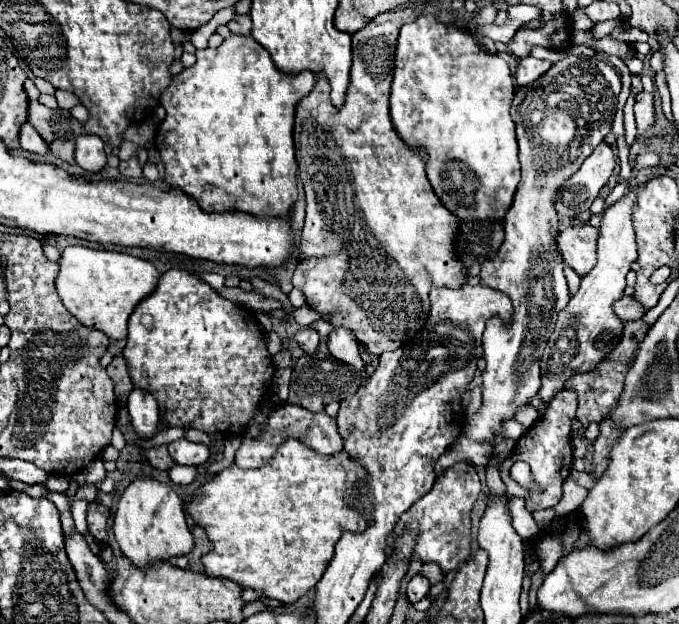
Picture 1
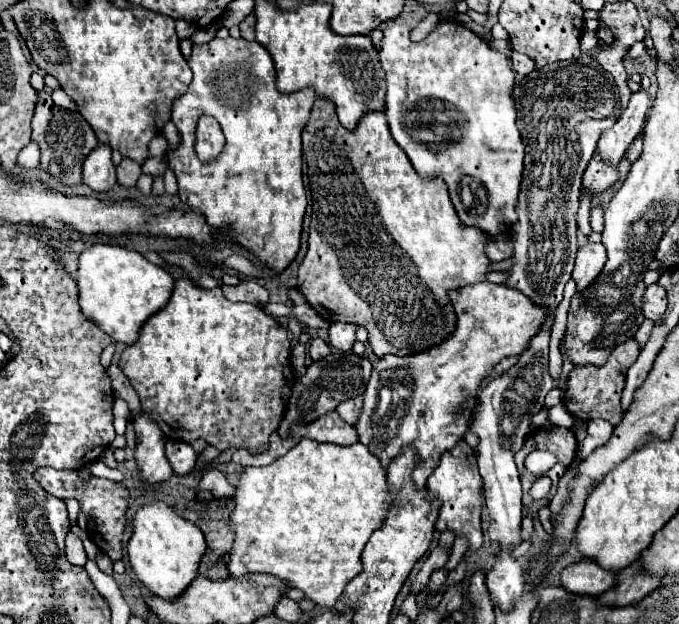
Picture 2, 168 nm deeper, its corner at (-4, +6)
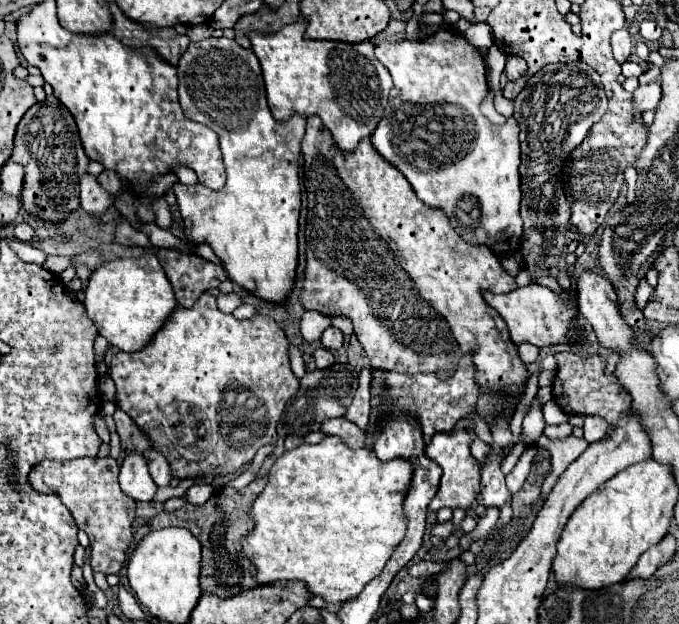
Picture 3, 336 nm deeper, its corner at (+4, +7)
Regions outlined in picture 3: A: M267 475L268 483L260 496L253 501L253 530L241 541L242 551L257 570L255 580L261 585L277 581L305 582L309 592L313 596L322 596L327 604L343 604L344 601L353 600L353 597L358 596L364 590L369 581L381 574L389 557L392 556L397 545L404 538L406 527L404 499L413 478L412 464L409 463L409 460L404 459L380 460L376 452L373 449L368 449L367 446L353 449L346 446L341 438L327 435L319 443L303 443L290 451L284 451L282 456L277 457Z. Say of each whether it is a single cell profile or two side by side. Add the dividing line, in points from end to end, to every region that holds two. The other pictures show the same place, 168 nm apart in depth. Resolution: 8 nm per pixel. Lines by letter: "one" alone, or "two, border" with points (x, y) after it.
A: one

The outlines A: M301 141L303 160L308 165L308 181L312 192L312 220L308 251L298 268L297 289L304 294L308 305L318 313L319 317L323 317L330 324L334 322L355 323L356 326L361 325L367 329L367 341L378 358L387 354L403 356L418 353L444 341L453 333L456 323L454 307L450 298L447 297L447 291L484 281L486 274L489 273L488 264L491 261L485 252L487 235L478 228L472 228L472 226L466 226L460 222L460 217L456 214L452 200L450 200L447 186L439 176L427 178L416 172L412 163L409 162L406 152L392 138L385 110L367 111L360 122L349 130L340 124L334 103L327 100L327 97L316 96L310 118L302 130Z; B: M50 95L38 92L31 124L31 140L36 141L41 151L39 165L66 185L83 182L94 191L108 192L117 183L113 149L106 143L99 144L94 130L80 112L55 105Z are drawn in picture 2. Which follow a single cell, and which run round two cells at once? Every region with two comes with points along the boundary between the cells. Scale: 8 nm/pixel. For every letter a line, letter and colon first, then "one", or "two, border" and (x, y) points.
A: one
B: two, border (98, 143), (81, 164), (81, 179), (83, 181)

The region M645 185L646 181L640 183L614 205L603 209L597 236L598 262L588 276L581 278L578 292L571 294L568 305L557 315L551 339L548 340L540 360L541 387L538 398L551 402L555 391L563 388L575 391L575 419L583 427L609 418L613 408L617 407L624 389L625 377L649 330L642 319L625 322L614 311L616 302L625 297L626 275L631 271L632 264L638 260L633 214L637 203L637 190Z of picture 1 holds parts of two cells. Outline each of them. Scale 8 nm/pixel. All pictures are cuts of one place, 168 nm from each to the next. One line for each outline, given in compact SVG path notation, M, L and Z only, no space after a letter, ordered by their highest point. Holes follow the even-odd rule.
M640 183L625 193L614 205L603 209L600 229L597 236L598 262L593 271L581 278L578 292L572 293L568 305L557 315L551 339L544 348L540 360L541 387L538 398L551 402L554 392L563 390L564 384L572 375L595 371L596 367L608 355L623 337L624 324L614 307L617 301L624 298L627 287L626 275L632 264L638 260L637 237L633 222L633 214L637 203L637 190L647 185Z
M642 319L632 322L625 322L623 337L618 346L612 350L612 354L607 359L597 365L595 371L576 373L566 381L564 388L575 391L577 395L577 408L575 419L586 427L594 422L609 418L613 408L617 407L620 400L621 392L624 389L625 377L628 370L636 360L638 348L642 344L644 337L647 335L649 327Z

